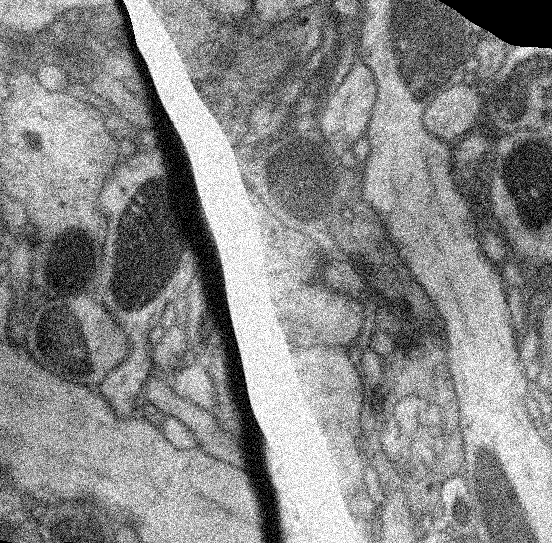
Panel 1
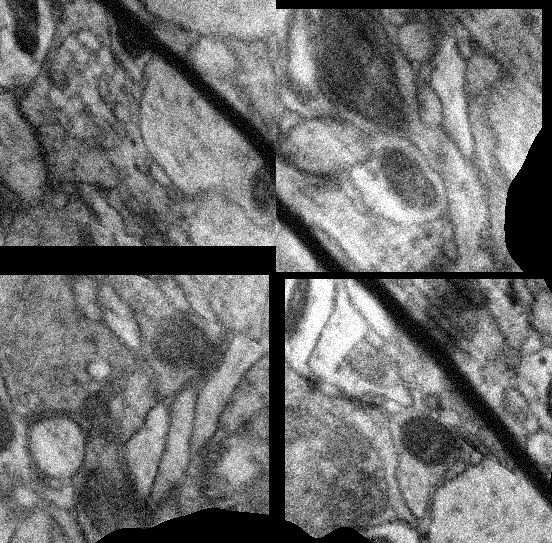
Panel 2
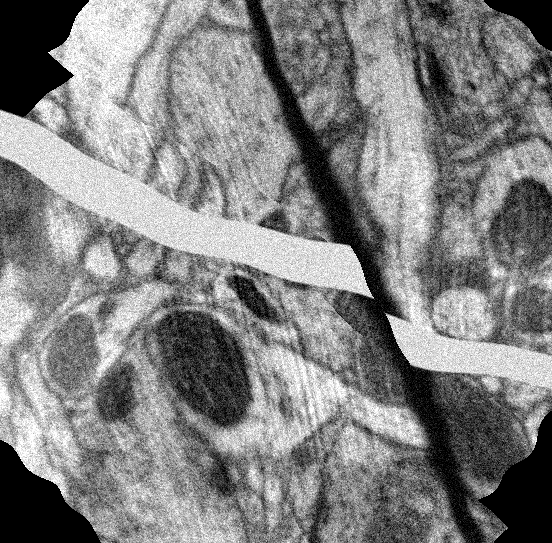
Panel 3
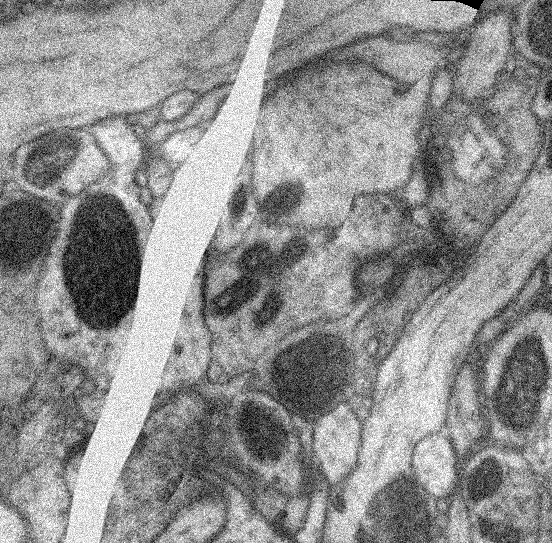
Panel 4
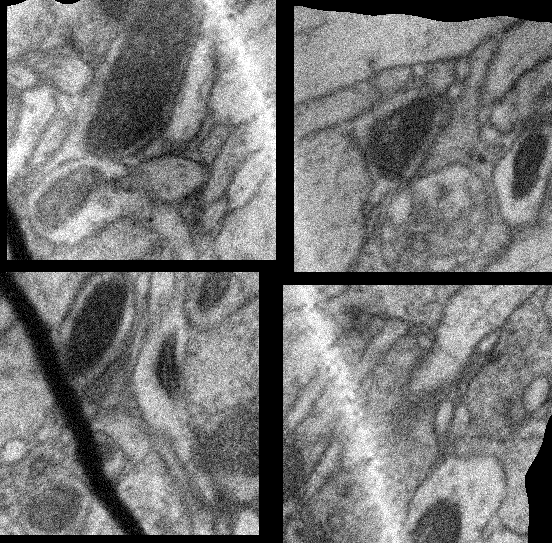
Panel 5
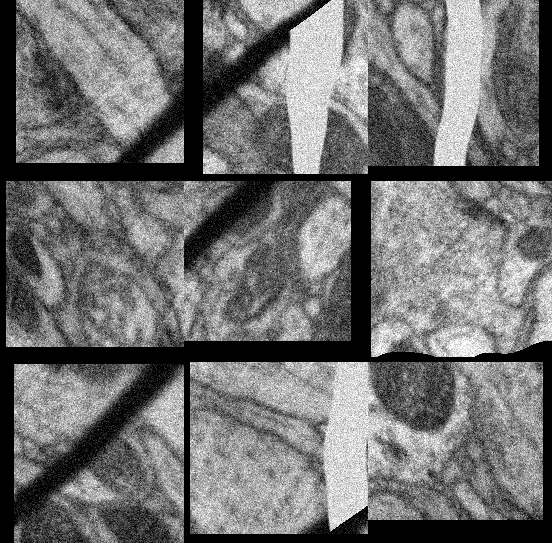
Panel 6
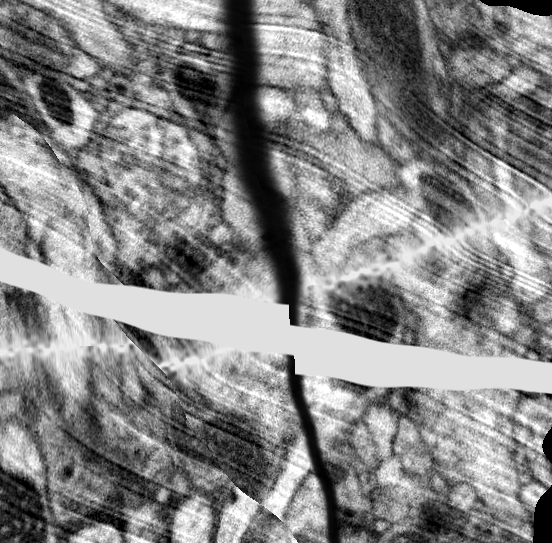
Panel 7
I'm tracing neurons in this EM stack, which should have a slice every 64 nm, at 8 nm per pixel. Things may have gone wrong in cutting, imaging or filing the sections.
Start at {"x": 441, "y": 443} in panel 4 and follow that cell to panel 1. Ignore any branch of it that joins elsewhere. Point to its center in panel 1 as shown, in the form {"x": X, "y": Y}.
{"x": 457, "y": 109}

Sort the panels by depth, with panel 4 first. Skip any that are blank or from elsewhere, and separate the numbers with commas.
4, 1, 6, 3, 7, 5, 2

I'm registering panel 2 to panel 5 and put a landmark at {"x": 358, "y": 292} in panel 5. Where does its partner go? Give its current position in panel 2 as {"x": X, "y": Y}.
{"x": 138, "y": 170}

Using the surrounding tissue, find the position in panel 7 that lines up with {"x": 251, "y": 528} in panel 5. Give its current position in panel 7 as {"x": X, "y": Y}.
{"x": 192, "y": 515}

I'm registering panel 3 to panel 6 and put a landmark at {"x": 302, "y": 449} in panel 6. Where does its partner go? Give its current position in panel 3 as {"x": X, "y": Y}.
{"x": 202, "y": 165}

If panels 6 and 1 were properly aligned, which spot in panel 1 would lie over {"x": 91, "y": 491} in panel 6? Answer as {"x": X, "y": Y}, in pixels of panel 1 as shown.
{"x": 92, "y": 313}

